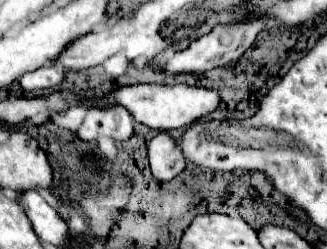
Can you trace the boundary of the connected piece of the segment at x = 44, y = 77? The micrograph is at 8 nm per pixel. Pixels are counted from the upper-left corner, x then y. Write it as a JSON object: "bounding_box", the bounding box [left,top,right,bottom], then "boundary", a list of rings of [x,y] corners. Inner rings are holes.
{"bounding_box":[20,66,64,92],"boundary":[[[46,66],[38,68],[34,72],[26,72],[20,78],[20,86],[24,92],[34,92],[34,90],[50,90],[54,88],[60,80],[64,78],[64,70],[58,66]]]}

